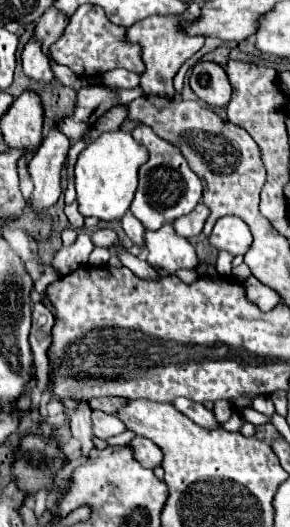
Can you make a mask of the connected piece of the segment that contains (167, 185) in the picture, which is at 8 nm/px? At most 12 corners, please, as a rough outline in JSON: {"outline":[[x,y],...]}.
{"outline":[[143,124],[149,152],[131,202],[147,230],[193,212],[203,186],[171,142]]}

